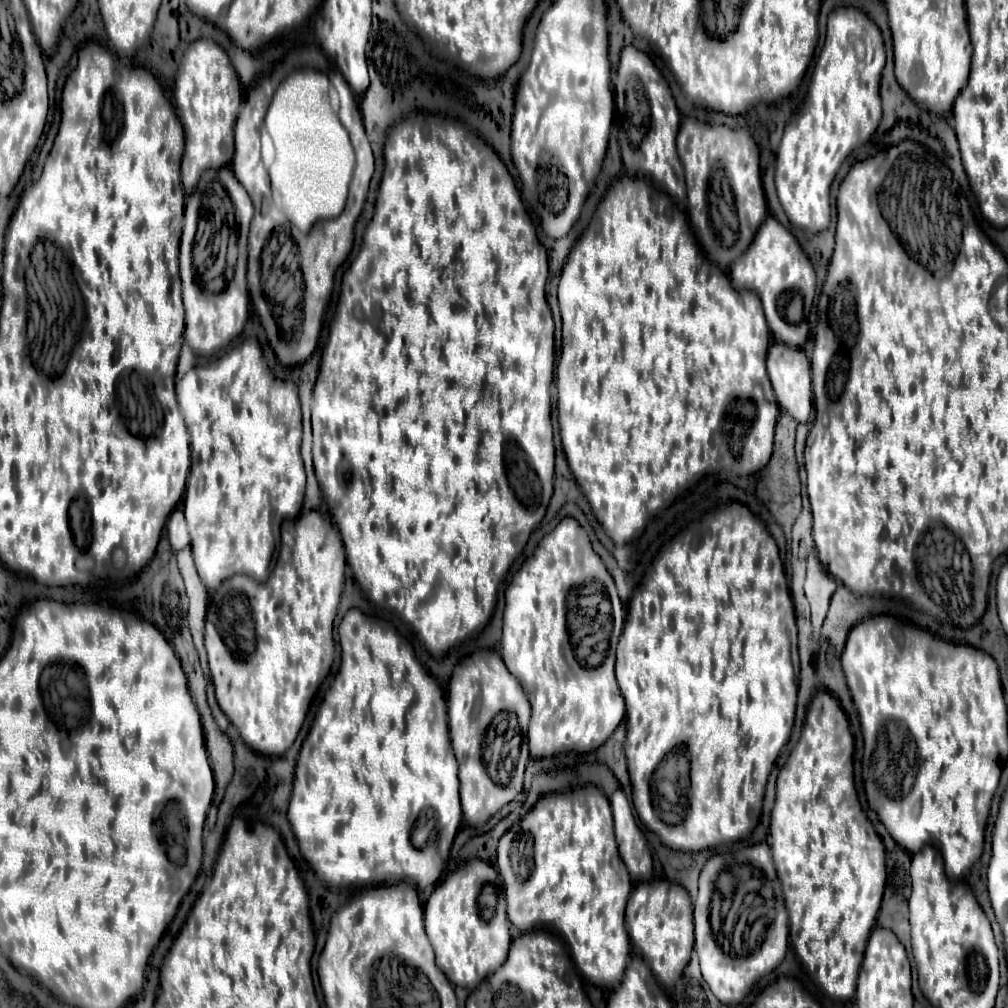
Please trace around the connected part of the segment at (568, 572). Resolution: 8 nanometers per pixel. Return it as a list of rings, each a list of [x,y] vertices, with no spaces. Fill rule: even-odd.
[[[566,516],[550,534],[542,538],[542,542],[534,552],[534,560],[526,560],[526,564],[516,572],[516,576],[512,578],[506,590],[500,650],[502,650],[502,660],[506,662],[506,668],[522,682],[524,690],[528,692],[528,698],[532,704],[528,746],[530,746],[530,754],[536,758],[554,756],[564,750],[592,752],[610,738],[610,734],[616,730],[616,726],[622,722],[626,714],[624,698],[614,678],[614,652],[610,650],[610,654],[604,658],[604,662],[598,668],[584,668],[578,664],[572,652],[572,644],[568,640],[566,596],[570,588],[574,588],[576,584],[584,584],[594,578],[600,580],[606,586],[606,590],[616,590],[616,584],[610,572],[606,570],[602,558],[594,552],[584,528],[578,524],[576,518]]]

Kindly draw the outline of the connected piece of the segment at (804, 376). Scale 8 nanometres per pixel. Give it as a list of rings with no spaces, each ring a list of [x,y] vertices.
[[[774,342],[768,350],[768,376],[772,380],[772,388],[776,400],[782,410],[794,416],[796,422],[808,422],[812,412],[812,368],[808,356],[800,348],[790,348],[782,342]]]

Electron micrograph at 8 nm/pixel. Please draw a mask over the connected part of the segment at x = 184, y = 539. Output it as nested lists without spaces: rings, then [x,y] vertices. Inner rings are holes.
[[[176,508],[166,522],[166,532],[168,532],[168,540],[172,544],[174,552],[180,552],[180,548],[190,544],[190,534],[188,534],[188,526],[186,526],[186,518],[184,512],[180,508]]]

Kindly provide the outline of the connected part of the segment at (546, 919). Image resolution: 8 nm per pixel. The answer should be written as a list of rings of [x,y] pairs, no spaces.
[[[586,784],[560,794],[542,796],[534,808],[500,838],[496,866],[504,880],[508,918],[520,932],[540,924],[552,924],[568,940],[570,954],[588,980],[606,988],[616,988],[616,984],[620,984],[630,956],[624,908],[632,890],[632,880],[616,848],[610,800],[598,786]]]

